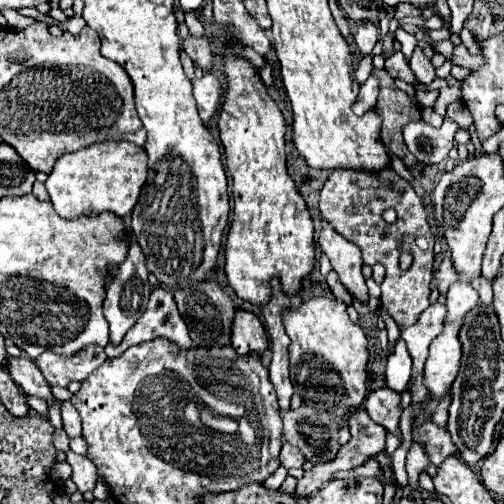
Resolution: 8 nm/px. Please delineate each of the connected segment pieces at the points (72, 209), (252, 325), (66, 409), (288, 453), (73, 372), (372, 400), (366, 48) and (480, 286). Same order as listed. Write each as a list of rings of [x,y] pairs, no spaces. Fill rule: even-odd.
[[[104,140],[82,150],[64,154],[56,160],[52,174],[44,182],[50,202],[62,218],[76,218],[100,212],[112,212],[116,216],[126,216],[132,212],[140,190],[146,182],[148,156],[144,148],[138,148],[130,142]]]
[[[236,310],[232,320],[232,346],[238,354],[248,354],[248,350],[258,350],[262,354],[268,348],[268,336],[258,316]]]
[[[70,402],[62,404],[62,424],[68,436],[72,438],[80,436],[80,416],[78,416],[78,410]]]
[[[284,442],[282,452],[280,452],[280,464],[290,470],[290,468],[302,468],[304,458],[300,458],[300,450],[296,450],[292,444]]]
[[[90,344],[76,352],[74,356],[58,356],[52,352],[44,352],[32,362],[44,376],[50,376],[50,384],[58,384],[66,388],[72,380],[84,380],[92,370],[96,370],[106,360],[104,348]]]
[[[378,388],[374,392],[370,392],[364,400],[364,408],[368,412],[368,416],[376,422],[382,424],[386,430],[400,434],[398,430],[398,418],[402,414],[400,410],[400,394],[390,390],[390,388]]]
[[[360,22],[360,26],[356,28],[356,36],[354,36],[354,40],[356,40],[356,46],[358,46],[358,50],[364,54],[364,56],[368,56],[368,54],[372,54],[372,48],[374,48],[374,44],[378,42],[378,28],[372,24],[372,22]]]
[[[480,276],[480,278],[472,280],[472,286],[474,286],[474,290],[478,292],[480,302],[490,306],[490,304],[492,304],[492,282],[490,282],[490,280],[486,280],[484,276]]]

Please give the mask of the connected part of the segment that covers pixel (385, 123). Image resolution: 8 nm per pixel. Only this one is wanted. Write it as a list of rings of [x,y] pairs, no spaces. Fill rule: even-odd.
[[[374,68],[372,76],[380,80],[380,94],[376,104],[376,112],[382,116],[380,140],[392,154],[396,154],[406,164],[406,168],[412,168],[416,164],[416,158],[412,158],[410,150],[404,146],[402,128],[408,122],[420,120],[420,108],[408,98],[406,92],[396,88],[394,78],[384,68]]]

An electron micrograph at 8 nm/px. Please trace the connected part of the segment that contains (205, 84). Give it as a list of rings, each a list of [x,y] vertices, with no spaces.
[[[206,72],[200,80],[198,78],[192,80],[192,92],[194,92],[198,114],[200,114],[202,122],[208,122],[212,118],[212,114],[220,108],[224,88],[220,86],[216,76]]]

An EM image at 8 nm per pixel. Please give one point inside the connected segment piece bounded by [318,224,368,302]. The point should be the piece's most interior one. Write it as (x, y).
(345, 258)

